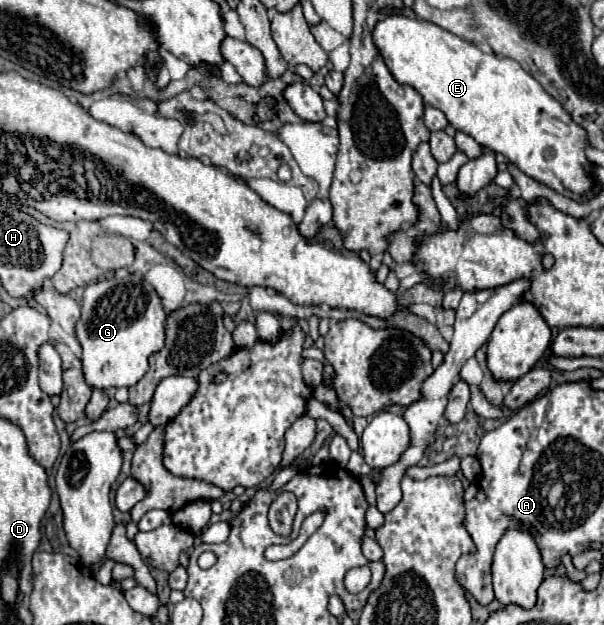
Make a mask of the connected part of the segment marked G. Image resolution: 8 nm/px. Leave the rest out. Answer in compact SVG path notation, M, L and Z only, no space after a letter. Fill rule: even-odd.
M140 274L88 284L82 300L82 318L76 326L86 382L102 390L134 386L148 372L148 358L164 348L164 320L166 312L158 292Z

